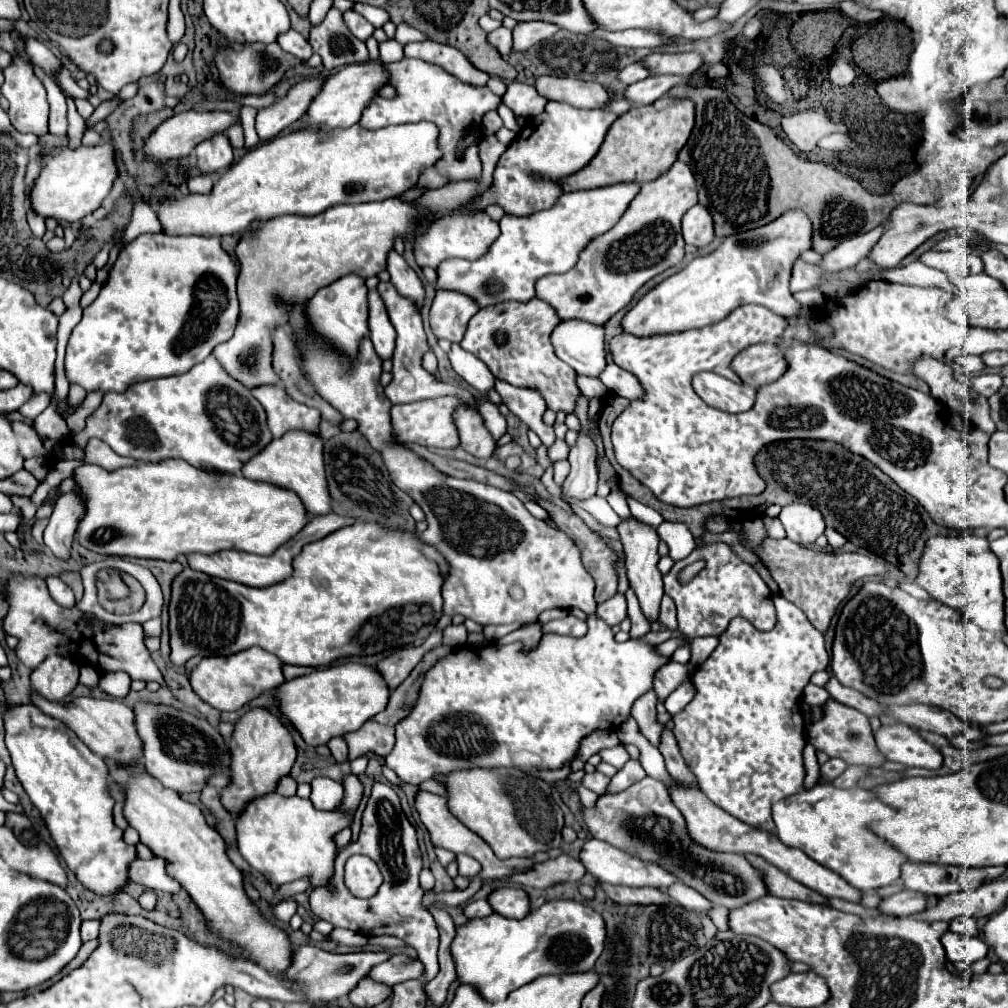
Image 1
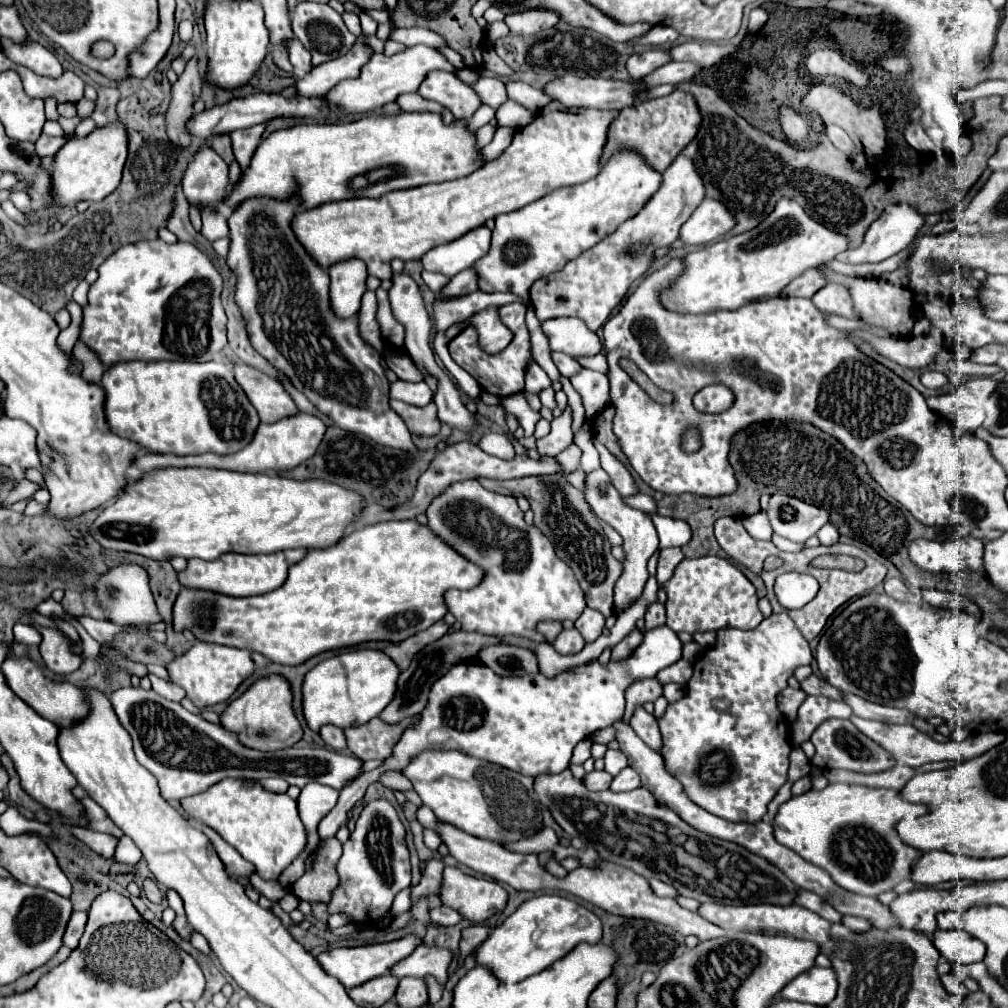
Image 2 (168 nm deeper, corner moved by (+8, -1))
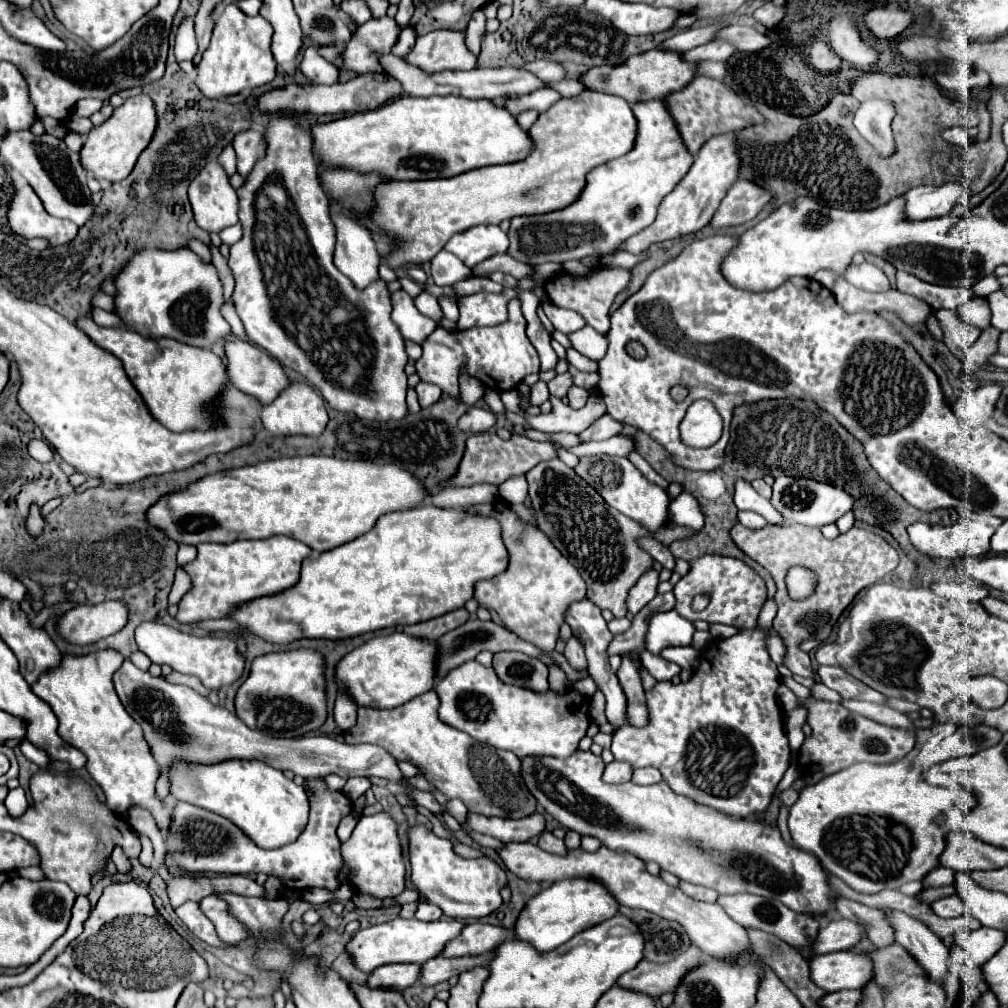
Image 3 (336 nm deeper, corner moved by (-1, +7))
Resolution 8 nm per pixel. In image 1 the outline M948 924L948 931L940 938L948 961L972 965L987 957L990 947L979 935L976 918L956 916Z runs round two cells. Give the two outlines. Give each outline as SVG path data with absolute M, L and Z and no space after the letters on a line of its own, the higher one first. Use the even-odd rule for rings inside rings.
M956 916L949 921L948 931L956 932L956 934L964 934L964 936L974 937L980 934L977 928L976 918L967 916Z
M947 931L943 933L940 941L945 949L946 958L952 963L965 962L965 964L972 965L974 962L987 957L990 949L980 935L969 937Z

